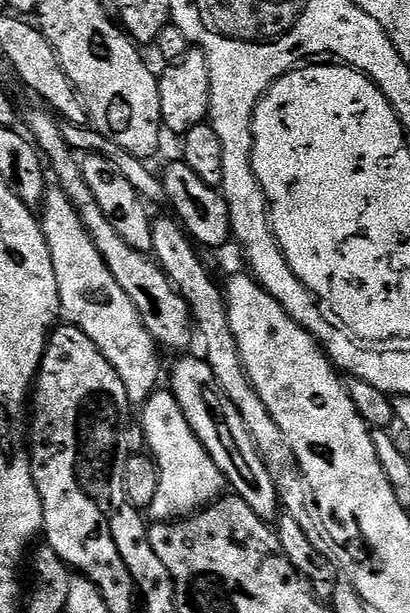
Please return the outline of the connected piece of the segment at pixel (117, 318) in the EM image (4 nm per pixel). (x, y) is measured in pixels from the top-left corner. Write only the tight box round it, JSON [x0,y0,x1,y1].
[38,186,161,405]

